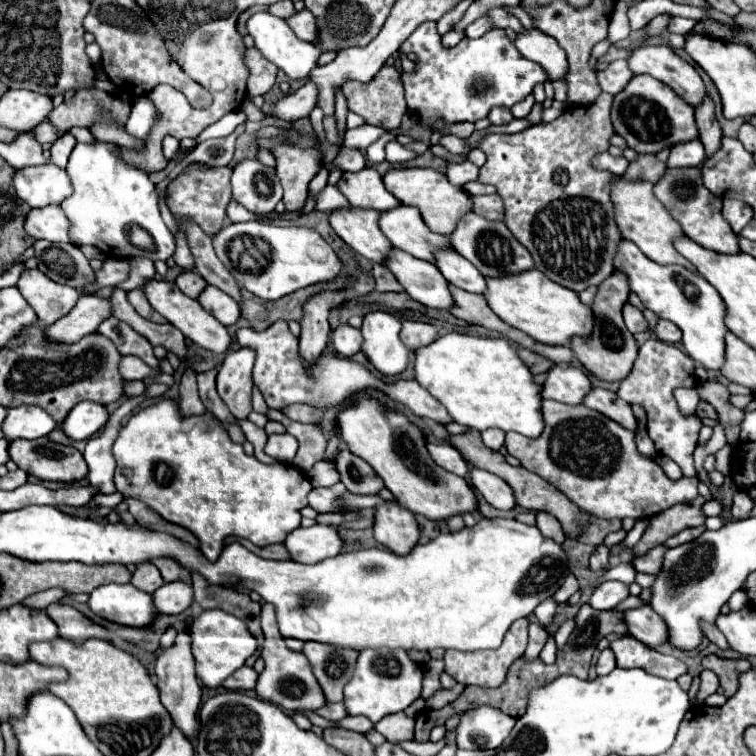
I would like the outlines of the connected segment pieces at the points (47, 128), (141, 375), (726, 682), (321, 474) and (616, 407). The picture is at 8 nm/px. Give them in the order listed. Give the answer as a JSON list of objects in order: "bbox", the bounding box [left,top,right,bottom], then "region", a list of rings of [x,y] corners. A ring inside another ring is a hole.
[{"bbox":[33,121,59,143],"region":[[[49,121],[37,125],[33,129],[33,133],[35,133],[35,137],[37,137],[39,143],[53,143],[55,139],[59,139],[59,131],[55,131],[55,127]]]},{"bbox":[119,355,157,379],"region":[[[125,355],[119,363],[119,373],[125,379],[145,379],[145,377],[153,377],[157,375],[151,367],[147,367],[139,357],[133,355]]]},{"bbox":[701,655,751,697],"region":[[[707,655],[701,659],[703,669],[711,669],[717,673],[721,681],[721,689],[727,697],[737,691],[737,675],[741,671],[747,671],[749,665],[751,665],[749,659],[723,659],[717,655]]]},{"bbox":[307,461,339,487],"region":[[[319,461],[309,473],[307,473],[309,481],[313,487],[329,487],[329,485],[335,485],[339,481],[339,471],[335,469],[335,463],[329,463],[329,461]]]},{"bbox":[583,387,637,431],"region":[[[591,387],[591,391],[583,399],[583,405],[611,417],[613,421],[617,421],[619,425],[623,425],[629,431],[637,431],[637,421],[631,413],[631,405],[623,403],[623,399],[619,399],[613,391],[607,391],[601,387]]]}]

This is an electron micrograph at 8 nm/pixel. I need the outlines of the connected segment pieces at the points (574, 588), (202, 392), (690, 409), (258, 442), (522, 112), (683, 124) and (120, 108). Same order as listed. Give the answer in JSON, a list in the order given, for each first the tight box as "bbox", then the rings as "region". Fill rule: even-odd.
[{"bbox":[553,575,579,603],"region":[[[567,575],[567,579],[563,581],[563,585],[559,587],[559,591],[553,595],[557,599],[557,603],[567,603],[567,599],[579,591],[579,583],[573,575]]]},{"bbox":[197,366,239,425],"region":[[[220,366],[216,368],[197,374],[197,386],[199,397],[203,401],[203,405],[207,407],[207,411],[211,411],[215,417],[219,417],[223,423],[229,423],[229,425],[235,425],[239,423],[229,411],[227,411],[227,405],[219,399],[216,390],[216,375]]]},{"bbox":[673,387,699,413],"region":[[[679,387],[679,389],[673,391],[673,395],[675,395],[675,399],[677,399],[683,413],[695,413],[695,407],[699,403],[699,395],[697,395],[695,387],[691,387],[691,389]]]},{"bbox":[239,421,267,449],"region":[[[241,421],[239,423],[239,427],[243,429],[243,433],[245,433],[245,437],[247,437],[247,441],[249,443],[253,443],[253,447],[255,449],[263,449],[265,447],[265,443],[267,443],[267,433],[263,431],[263,429],[259,429],[259,427],[255,427],[251,421]]]},{"bbox":[511,95,535,119],"region":[[[527,95],[527,99],[523,99],[523,101],[515,103],[515,107],[511,107],[511,113],[513,113],[517,119],[523,119],[523,117],[527,117],[527,115],[529,115],[529,111],[531,111],[533,103],[535,103],[533,95]]]},{"bbox":[611,75,697,153],"region":[[[635,75],[629,85],[615,95],[611,107],[611,121],[615,131],[637,153],[659,153],[661,149],[673,147],[677,143],[697,139],[693,107],[671,87],[649,75]]]},{"bbox":[49,91,131,133],"region":[[[77,91],[69,103],[61,103],[49,115],[49,121],[67,133],[69,127],[89,127],[99,115],[115,115],[119,123],[125,123],[131,111],[131,103],[125,103],[105,91]]]}]

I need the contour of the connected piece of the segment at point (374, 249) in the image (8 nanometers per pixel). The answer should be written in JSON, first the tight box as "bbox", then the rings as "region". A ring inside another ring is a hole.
{"bbox":[329,209,393,263],"region":[[[341,209],[329,213],[329,223],[335,233],[357,253],[369,261],[383,263],[393,245],[379,227],[379,211],[371,209]]]}

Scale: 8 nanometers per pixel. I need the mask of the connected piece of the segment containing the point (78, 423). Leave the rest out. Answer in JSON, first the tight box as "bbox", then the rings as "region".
{"bbox":[59,401,109,441],"region":[[[83,401],[75,405],[63,423],[59,423],[59,429],[73,441],[83,441],[89,439],[97,429],[101,429],[109,419],[109,413],[105,411],[103,405]]]}

